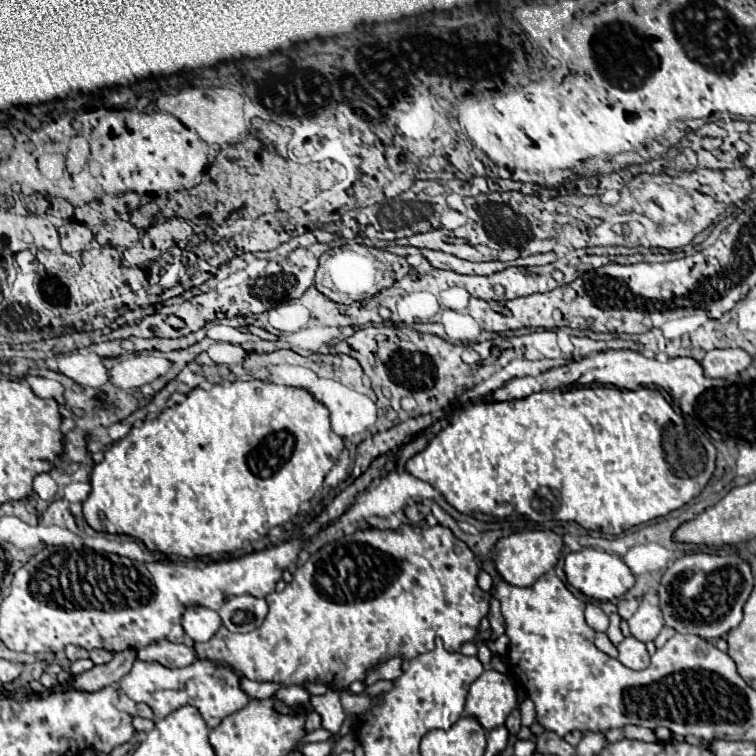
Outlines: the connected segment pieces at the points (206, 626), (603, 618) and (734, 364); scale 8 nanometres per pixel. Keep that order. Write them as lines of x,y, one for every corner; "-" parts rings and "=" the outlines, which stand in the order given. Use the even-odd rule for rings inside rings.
191,607
183,613
183,629
193,641
209,641
219,627
219,613
213,609
=
587,602
585,619
587,619
587,625
596,632
606,632
609,627
609,616
599,605
593,602
-
597,611
599,611
599,613
597,613
=
713,349
701,361
707,377
727,377
731,373
741,373
753,363
753,355
745,349

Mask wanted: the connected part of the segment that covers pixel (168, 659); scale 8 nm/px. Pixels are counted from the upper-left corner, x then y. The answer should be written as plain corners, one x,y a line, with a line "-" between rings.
155,641
137,651
137,659
141,661
159,661
165,667
185,667
197,659
195,647
187,643
171,643
171,641

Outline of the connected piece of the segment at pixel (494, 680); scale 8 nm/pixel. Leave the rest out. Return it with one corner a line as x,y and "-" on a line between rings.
487,669
479,679
473,681
465,713
475,717
483,729
491,731
505,725
507,715
517,707
517,695
507,675

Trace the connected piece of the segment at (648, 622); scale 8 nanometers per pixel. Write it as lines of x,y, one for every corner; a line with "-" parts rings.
641,601
637,613
629,619
629,631
635,639
647,643
657,637
657,633
663,627
663,615
659,607
649,605
647,601

